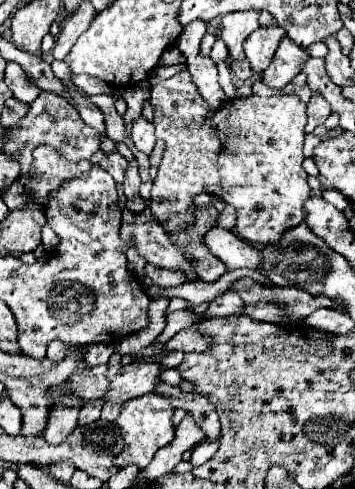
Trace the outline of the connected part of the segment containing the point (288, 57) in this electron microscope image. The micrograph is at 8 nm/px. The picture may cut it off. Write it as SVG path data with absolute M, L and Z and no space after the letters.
M285 36L279 42L279 48L273 56L273 62L263 72L265 84L269 84L273 88L283 88L301 72L307 58L309 58L309 52Z

